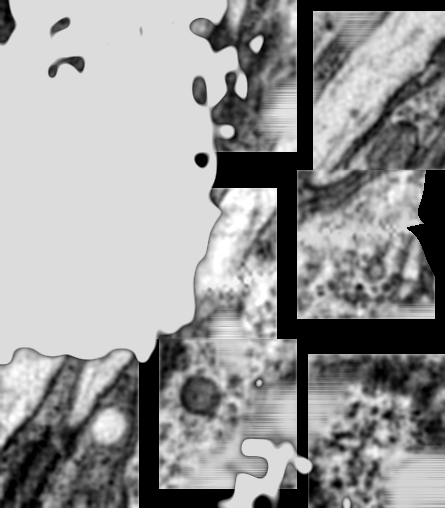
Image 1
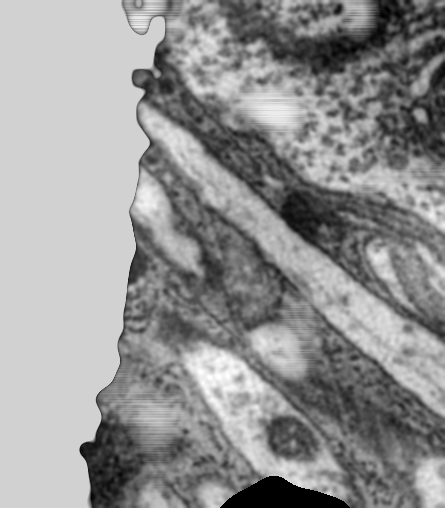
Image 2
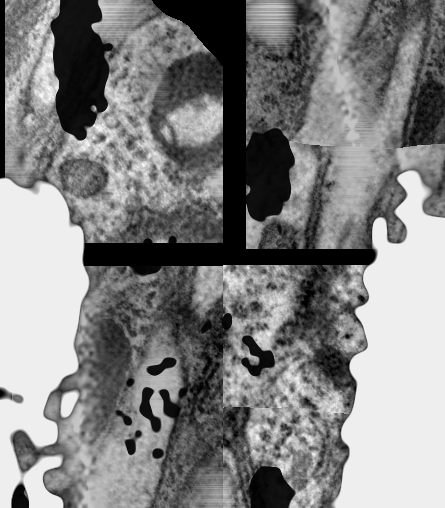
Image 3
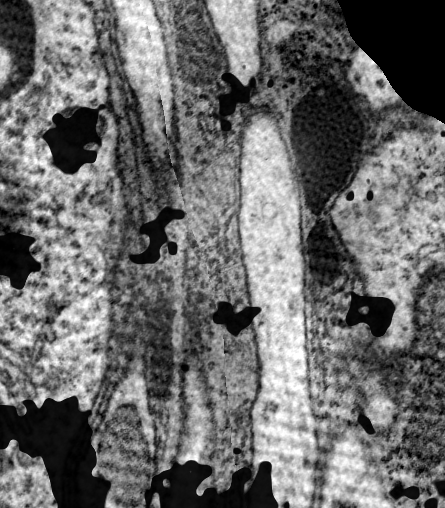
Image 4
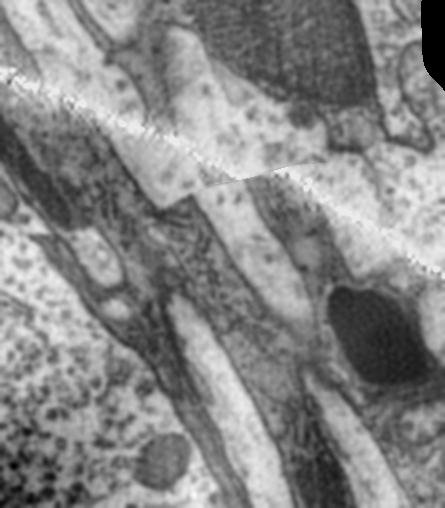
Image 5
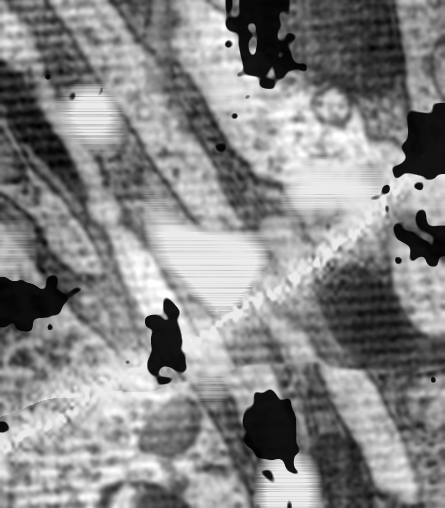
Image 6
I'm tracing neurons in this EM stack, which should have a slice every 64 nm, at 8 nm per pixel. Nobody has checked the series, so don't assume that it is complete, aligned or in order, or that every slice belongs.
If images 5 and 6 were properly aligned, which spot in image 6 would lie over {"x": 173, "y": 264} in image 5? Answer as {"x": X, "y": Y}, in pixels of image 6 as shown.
{"x": 144, "y": 247}

